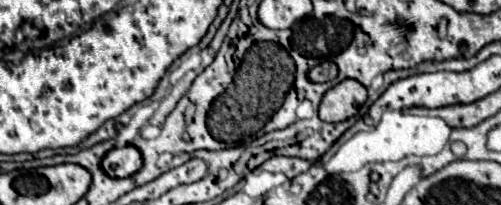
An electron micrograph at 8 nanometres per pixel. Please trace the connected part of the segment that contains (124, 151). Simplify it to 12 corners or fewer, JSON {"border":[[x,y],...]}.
{"border":[[134,146],[112,148],[100,166],[110,178],[138,172],[142,158]]}

